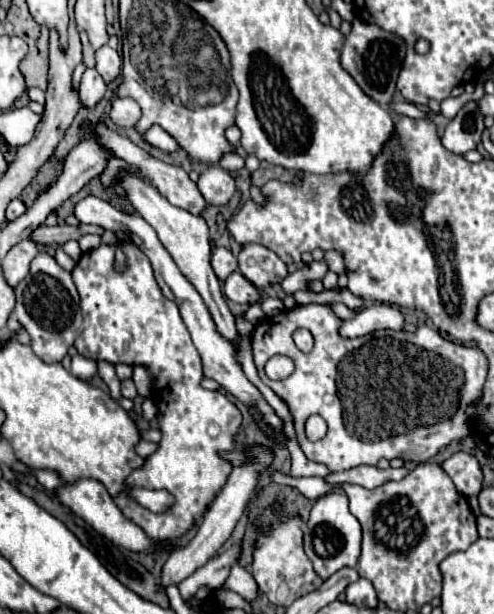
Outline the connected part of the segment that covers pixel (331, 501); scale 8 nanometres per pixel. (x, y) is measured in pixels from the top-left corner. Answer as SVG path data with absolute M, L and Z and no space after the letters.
M331 492L321 496L311 510L311 516L303 532L305 532L305 538L303 538L305 554L309 556L313 570L321 580L327 580L329 576L333 576L337 570L345 566L351 566L351 568L357 566L359 552L361 552L361 524L349 512L347 498L343 492Z

